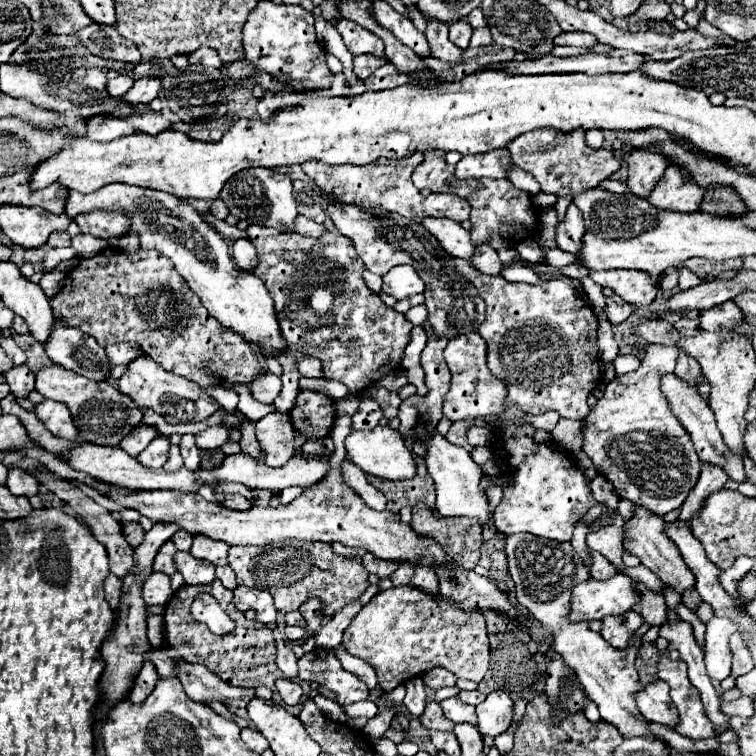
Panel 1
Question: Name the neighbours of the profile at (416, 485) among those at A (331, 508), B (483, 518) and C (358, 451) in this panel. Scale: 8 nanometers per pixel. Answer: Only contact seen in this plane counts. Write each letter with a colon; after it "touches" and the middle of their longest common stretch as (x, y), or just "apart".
A: touches (392, 511)
B: touches (434, 489)
C: touches (390, 479)

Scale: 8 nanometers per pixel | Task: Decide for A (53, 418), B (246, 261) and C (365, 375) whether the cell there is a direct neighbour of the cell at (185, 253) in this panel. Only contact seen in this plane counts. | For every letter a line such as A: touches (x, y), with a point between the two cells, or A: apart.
A: apart
B: touches (234, 261)
C: touches (273, 306)

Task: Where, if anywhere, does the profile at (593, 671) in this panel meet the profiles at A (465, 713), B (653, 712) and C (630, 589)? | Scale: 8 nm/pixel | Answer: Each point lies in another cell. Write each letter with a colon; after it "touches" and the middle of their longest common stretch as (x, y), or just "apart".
A: apart
B: touches (637, 705)
C: touches (570, 604)

